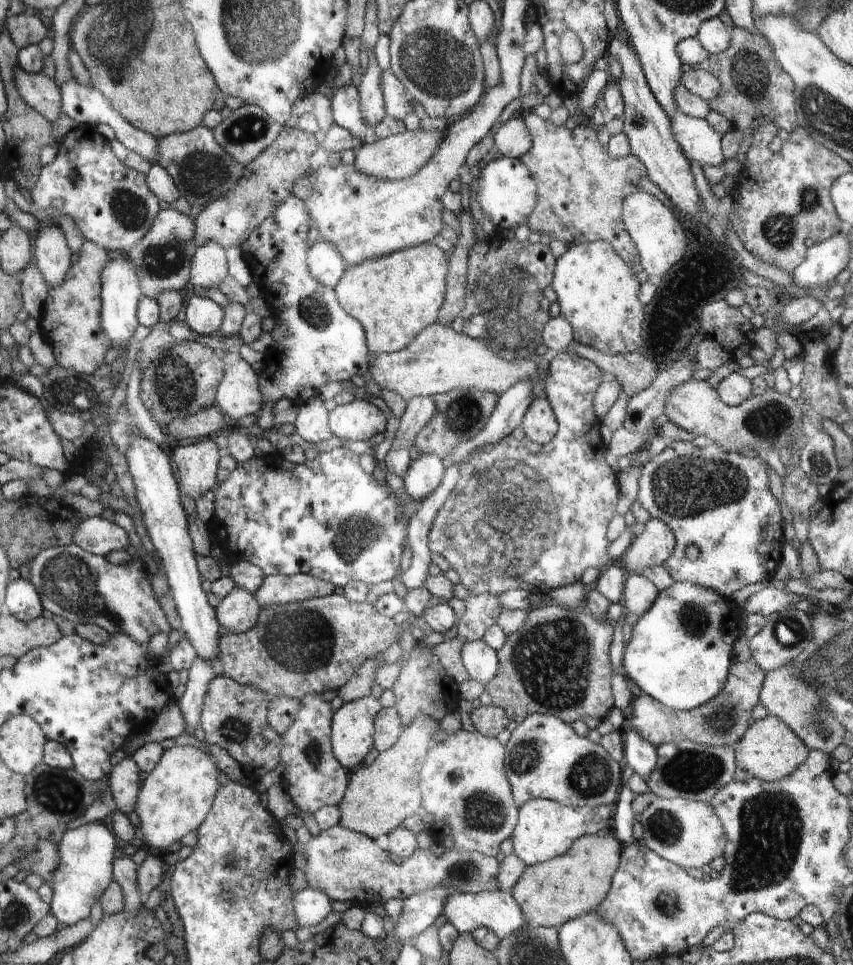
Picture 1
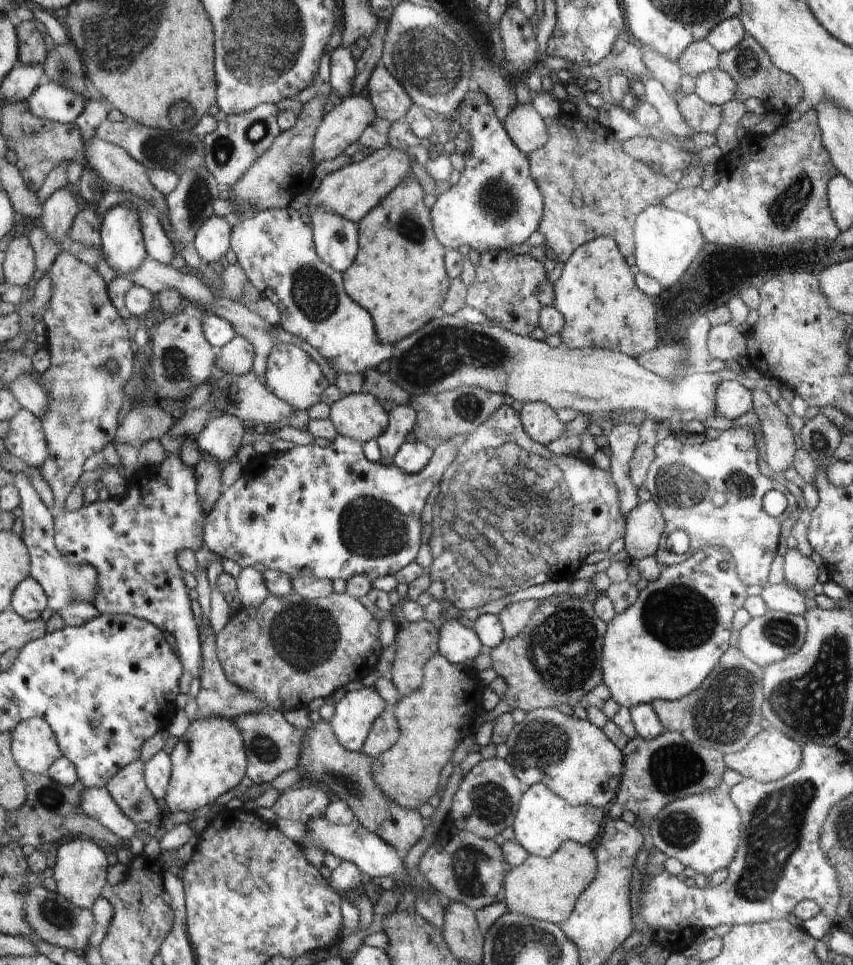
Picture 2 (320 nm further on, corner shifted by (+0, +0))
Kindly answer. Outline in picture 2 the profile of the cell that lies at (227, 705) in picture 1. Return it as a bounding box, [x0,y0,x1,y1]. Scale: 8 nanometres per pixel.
[233,705,305,785]

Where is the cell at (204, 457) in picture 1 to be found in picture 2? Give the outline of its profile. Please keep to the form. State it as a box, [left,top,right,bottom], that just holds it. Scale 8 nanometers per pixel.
[195,415,242,464]

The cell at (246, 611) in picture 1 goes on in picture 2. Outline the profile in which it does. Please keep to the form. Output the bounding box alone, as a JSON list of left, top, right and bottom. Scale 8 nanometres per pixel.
[236,567,269,609]

